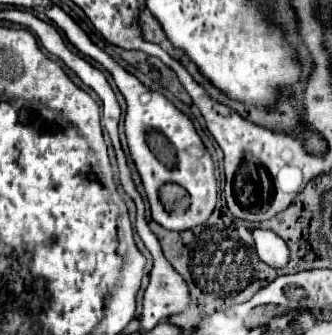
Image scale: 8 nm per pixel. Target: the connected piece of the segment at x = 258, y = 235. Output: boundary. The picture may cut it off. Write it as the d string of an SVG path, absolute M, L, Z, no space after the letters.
M255 227L251 229L251 235L255 241L255 251L263 263L271 267L285 267L289 263L289 249L277 233L263 227Z

